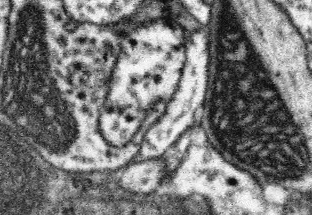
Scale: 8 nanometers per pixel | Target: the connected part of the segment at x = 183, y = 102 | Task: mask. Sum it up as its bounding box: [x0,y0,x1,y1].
[140,28,210,162]

